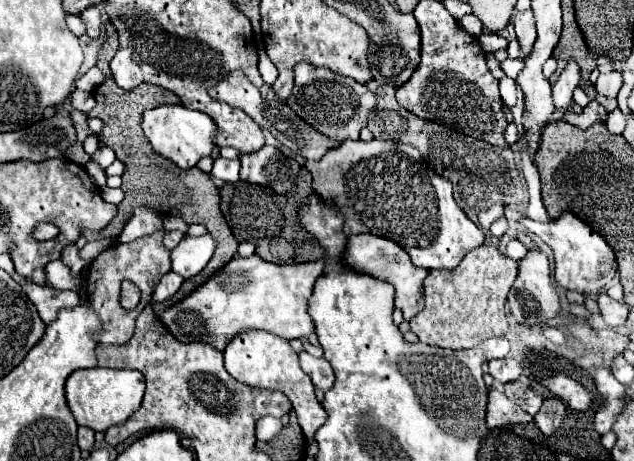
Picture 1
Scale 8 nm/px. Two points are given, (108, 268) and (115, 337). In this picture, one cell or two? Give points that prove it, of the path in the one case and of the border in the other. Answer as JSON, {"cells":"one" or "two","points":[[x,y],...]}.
{"cells":"one","points":[[112,303]]}

